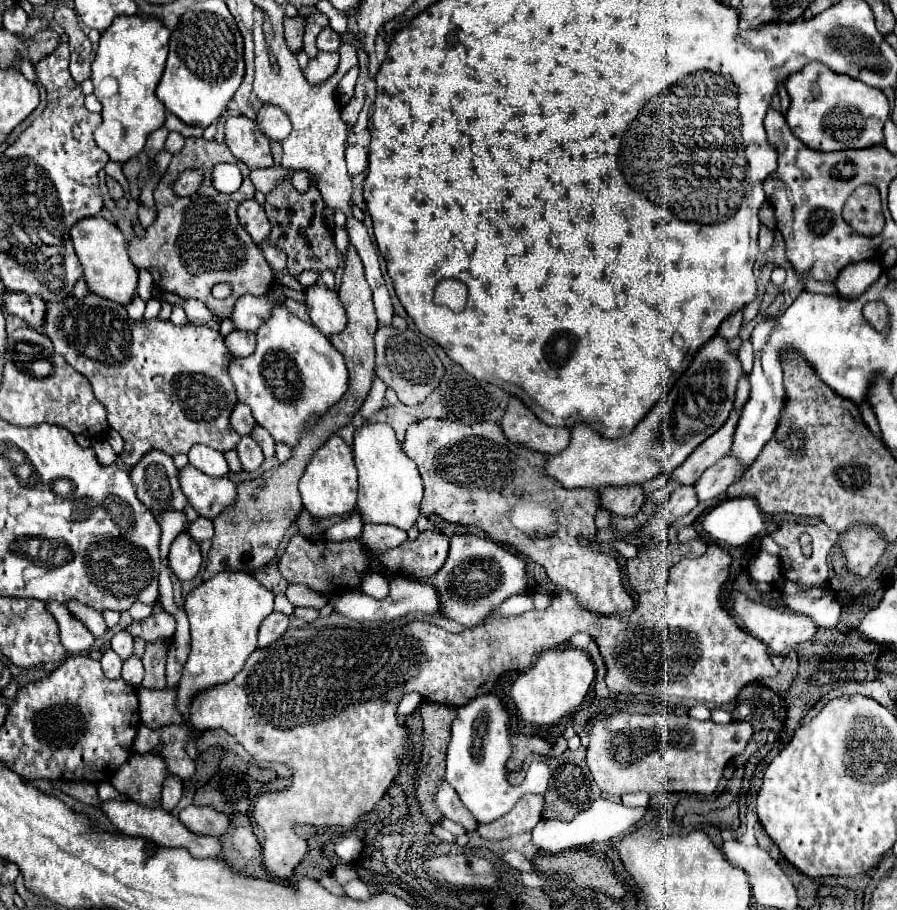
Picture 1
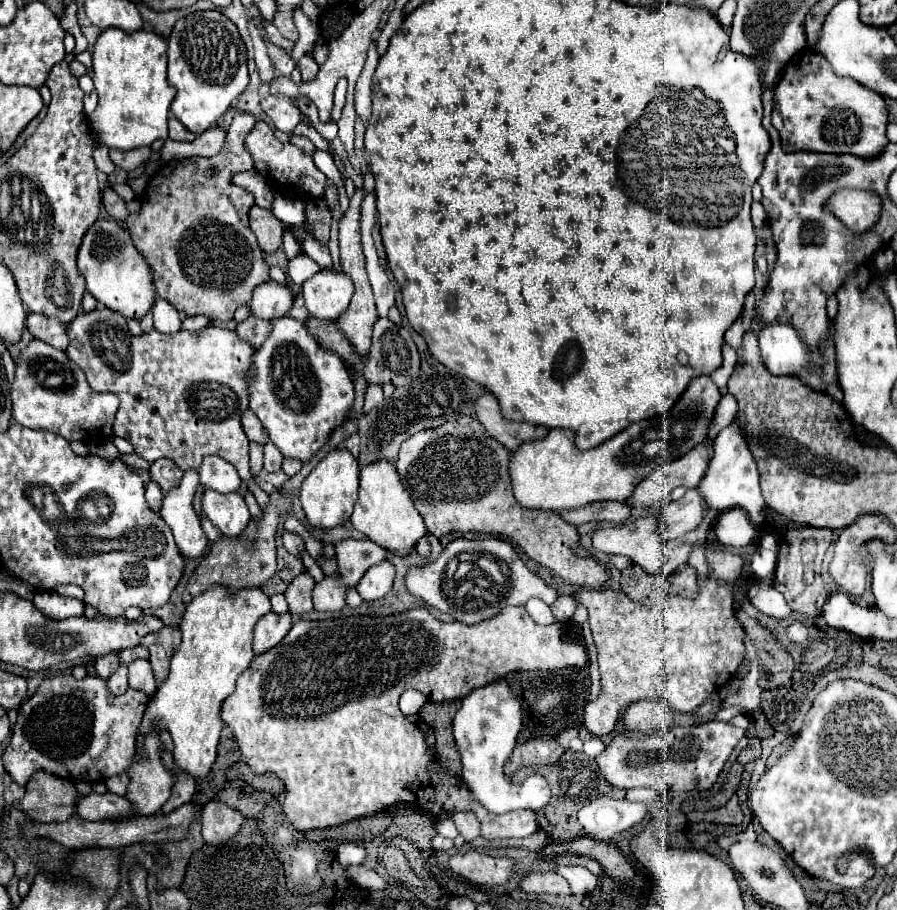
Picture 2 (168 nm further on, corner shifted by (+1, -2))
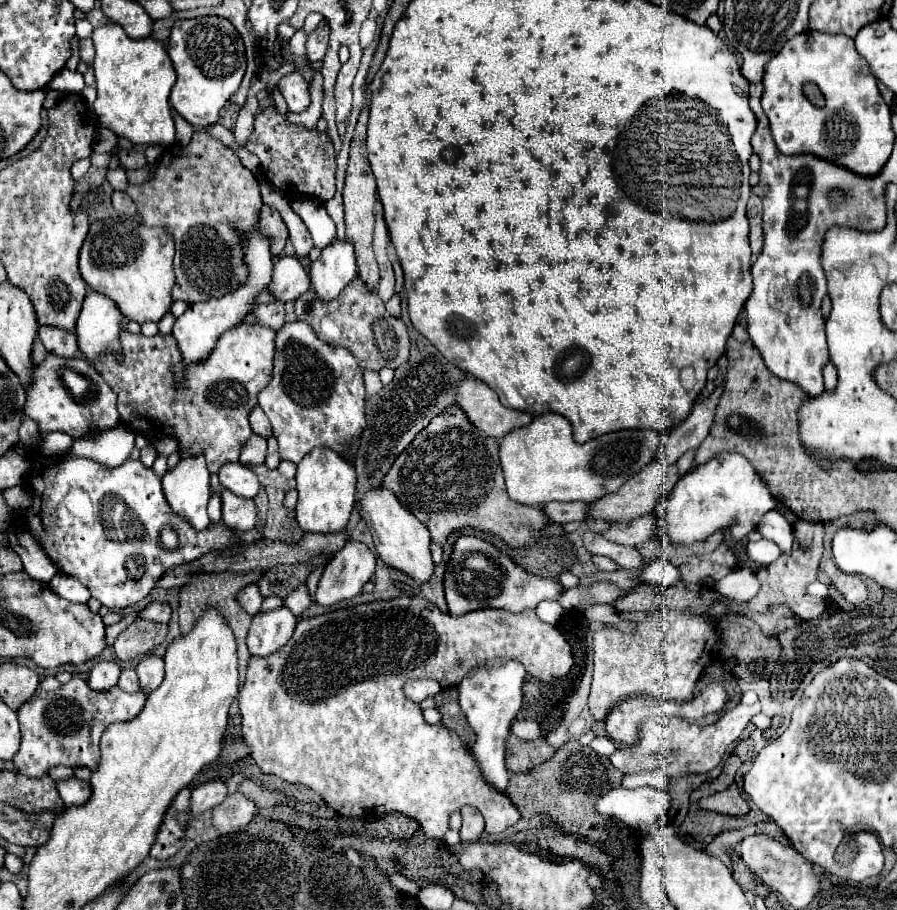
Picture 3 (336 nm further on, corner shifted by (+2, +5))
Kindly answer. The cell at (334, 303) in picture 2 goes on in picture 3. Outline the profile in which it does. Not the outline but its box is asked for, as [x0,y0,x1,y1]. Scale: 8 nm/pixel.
[310,240,356,302]

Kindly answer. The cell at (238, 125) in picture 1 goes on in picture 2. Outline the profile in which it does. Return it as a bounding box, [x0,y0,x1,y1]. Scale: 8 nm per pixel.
[245,121,327,199]

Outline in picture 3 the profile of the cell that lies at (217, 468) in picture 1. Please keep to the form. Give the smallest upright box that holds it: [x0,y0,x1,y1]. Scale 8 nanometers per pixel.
[218,462,260,498]

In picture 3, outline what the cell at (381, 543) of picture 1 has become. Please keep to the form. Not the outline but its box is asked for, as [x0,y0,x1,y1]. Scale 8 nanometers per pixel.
[316,540,376,606]

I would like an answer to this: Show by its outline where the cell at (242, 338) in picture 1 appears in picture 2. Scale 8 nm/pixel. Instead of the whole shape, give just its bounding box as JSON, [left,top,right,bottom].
[237,315,271,349]

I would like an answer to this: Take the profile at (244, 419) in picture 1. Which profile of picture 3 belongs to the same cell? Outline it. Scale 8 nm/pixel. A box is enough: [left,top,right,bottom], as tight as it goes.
[250,406,272,438]

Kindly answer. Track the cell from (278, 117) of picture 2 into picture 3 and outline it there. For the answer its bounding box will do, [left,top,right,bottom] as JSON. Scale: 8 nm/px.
[276,72,310,112]

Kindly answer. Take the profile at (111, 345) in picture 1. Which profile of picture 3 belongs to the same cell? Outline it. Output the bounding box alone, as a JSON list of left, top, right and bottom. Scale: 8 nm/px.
[92,324,274,474]

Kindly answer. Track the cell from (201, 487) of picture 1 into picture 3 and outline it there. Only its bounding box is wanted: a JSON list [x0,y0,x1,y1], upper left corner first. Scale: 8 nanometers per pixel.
[220,490,256,530]

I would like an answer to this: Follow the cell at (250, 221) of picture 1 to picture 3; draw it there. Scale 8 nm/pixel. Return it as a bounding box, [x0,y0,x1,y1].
[258,206,288,256]

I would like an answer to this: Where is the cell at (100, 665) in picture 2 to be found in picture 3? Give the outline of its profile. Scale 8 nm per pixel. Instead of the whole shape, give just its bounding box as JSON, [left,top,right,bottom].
[88,660,120,690]

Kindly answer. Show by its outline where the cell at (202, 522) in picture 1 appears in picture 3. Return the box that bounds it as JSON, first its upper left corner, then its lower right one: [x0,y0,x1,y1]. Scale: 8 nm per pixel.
[208,494,222,522]

